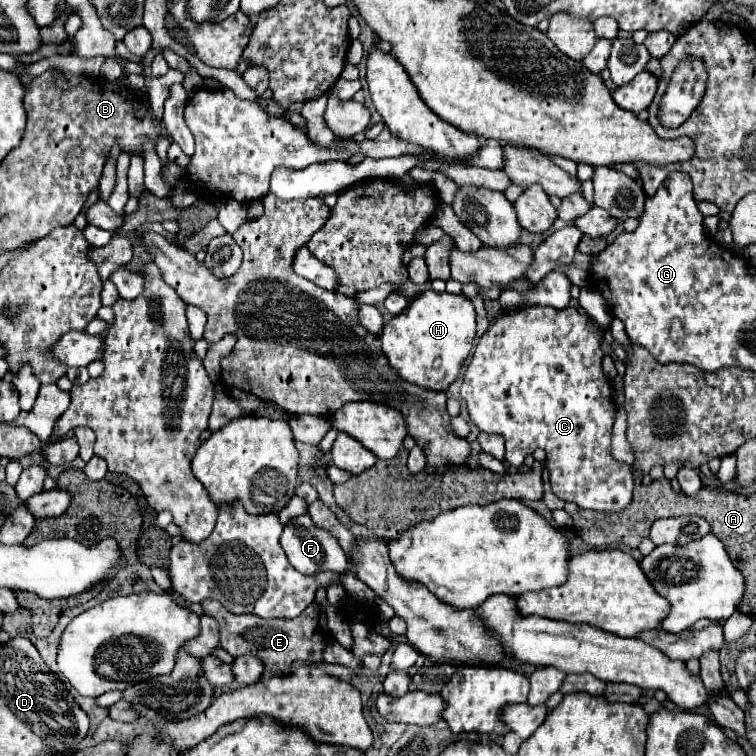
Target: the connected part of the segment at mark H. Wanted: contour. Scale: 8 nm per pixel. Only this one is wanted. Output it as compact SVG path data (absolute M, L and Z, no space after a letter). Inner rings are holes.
M423 291L403 313L381 329L381 347L389 365L409 383L425 389L445 391L459 375L475 339L475 309L465 295Z

